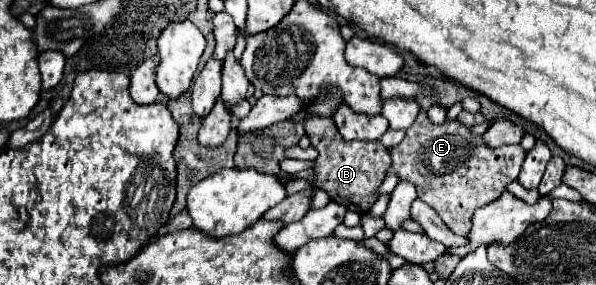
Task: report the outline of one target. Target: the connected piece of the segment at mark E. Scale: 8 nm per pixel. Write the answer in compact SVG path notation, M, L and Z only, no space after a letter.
M420 111L402 143L392 147L390 153L394 161L390 171L398 173L400 179L412 181L418 189L418 197L440 215L448 229L462 237L470 231L474 211L498 199L506 191L506 185L518 179L520 167L526 159L522 145L492 149L482 135L472 135L472 131L460 121L446 119L442 125L434 125L426 111Z

